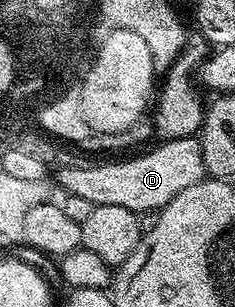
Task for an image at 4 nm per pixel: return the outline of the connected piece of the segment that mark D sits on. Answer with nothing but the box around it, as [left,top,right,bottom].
[59,136,205,214]

